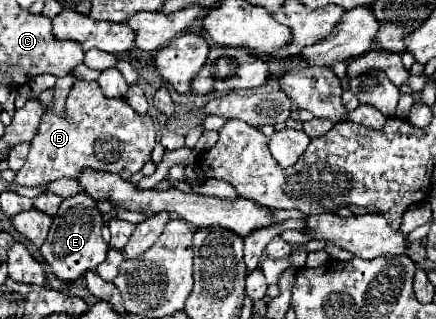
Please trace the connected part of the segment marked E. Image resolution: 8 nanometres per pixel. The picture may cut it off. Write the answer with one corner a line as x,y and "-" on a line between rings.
76,194
76,196
64,198
58,208
58,216
54,216
48,238
40,248
52,272
62,280
76,280
86,270
96,270
96,266
104,262
108,252
108,244
100,234
102,228
104,228
104,214
92,196

